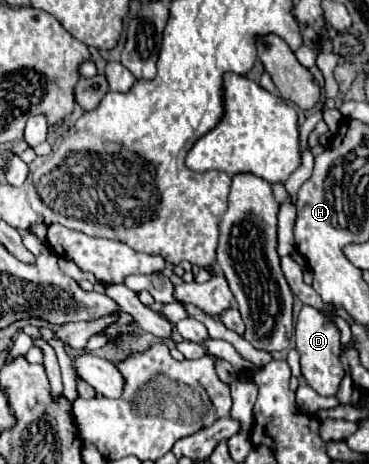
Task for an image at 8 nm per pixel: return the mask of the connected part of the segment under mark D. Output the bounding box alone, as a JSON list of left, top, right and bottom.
[295,306,345,396]

